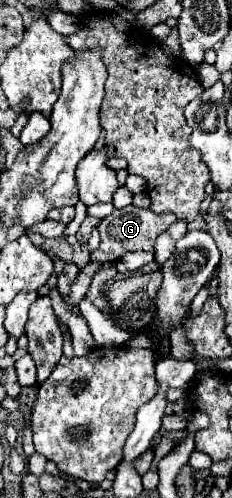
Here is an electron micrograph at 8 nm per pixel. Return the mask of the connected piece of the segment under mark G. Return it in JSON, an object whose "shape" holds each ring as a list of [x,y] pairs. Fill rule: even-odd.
{"shape":[[[126,206],[120,210],[114,210],[110,216],[106,216],[100,226],[100,246],[92,252],[92,262],[102,262],[102,264],[114,264],[116,260],[120,260],[126,252],[136,252],[136,250],[144,250],[144,252],[154,252],[154,240],[160,232],[164,232],[172,222],[176,220],[176,216],[172,216],[172,212],[162,212],[156,214],[152,210],[142,210],[136,206]]]}

